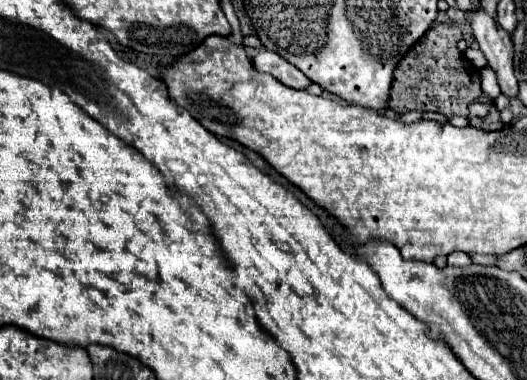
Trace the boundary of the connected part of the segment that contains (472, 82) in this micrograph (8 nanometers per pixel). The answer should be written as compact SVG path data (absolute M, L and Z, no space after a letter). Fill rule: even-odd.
M443 22L443 24L433 24L411 48L409 52L399 60L395 72L393 72L393 84L391 84L391 94L387 106L397 112L409 112L409 110L419 110L419 112L441 112L443 116L465 116L469 118L469 124L487 132L495 132L505 128L501 122L501 114L495 108L493 100L483 94L481 82L479 82L479 70L459 52L457 42L461 40L461 28L455 22ZM473 102L483 102L489 106L489 114L485 118L475 118L469 116L469 104Z

